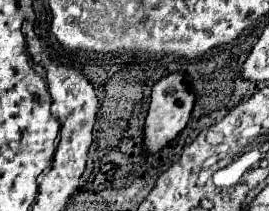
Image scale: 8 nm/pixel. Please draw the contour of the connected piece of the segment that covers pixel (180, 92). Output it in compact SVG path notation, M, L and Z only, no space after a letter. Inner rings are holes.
M180 72L168 74L160 78L154 88L152 88L152 102L150 102L150 112L146 118L146 130L144 130L144 142L146 142L146 154L154 154L160 148L164 148L188 122L190 112L194 108L194 92L186 84L184 76Z

